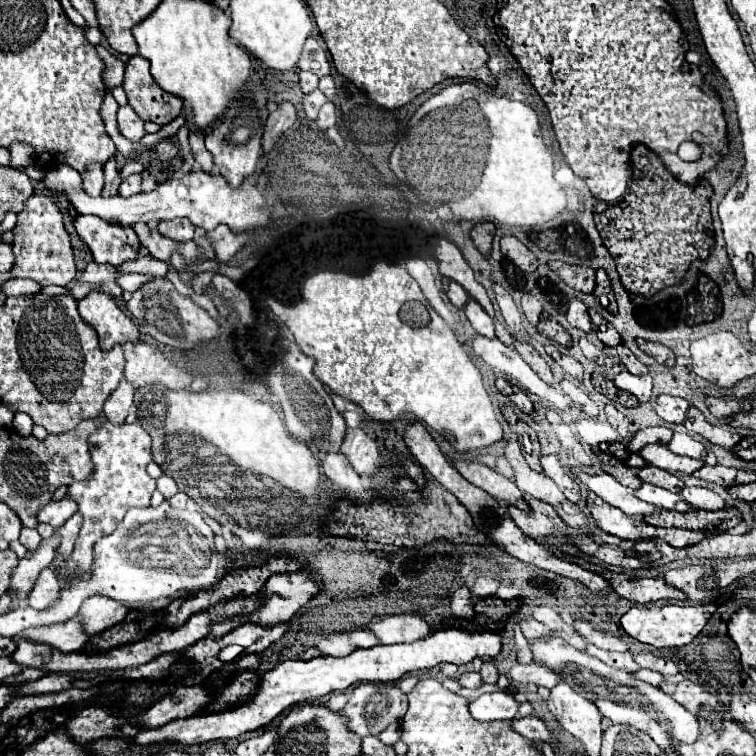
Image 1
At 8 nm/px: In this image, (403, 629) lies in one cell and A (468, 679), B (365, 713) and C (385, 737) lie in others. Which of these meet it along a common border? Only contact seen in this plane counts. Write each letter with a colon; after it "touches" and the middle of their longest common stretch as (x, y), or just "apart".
A: apart
B: apart
C: apart

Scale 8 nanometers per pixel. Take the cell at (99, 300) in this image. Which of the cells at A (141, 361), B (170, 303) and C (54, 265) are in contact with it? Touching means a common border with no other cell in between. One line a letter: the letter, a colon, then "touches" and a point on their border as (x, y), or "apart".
A: touches (131, 343)
B: touches (135, 324)
C: apart

